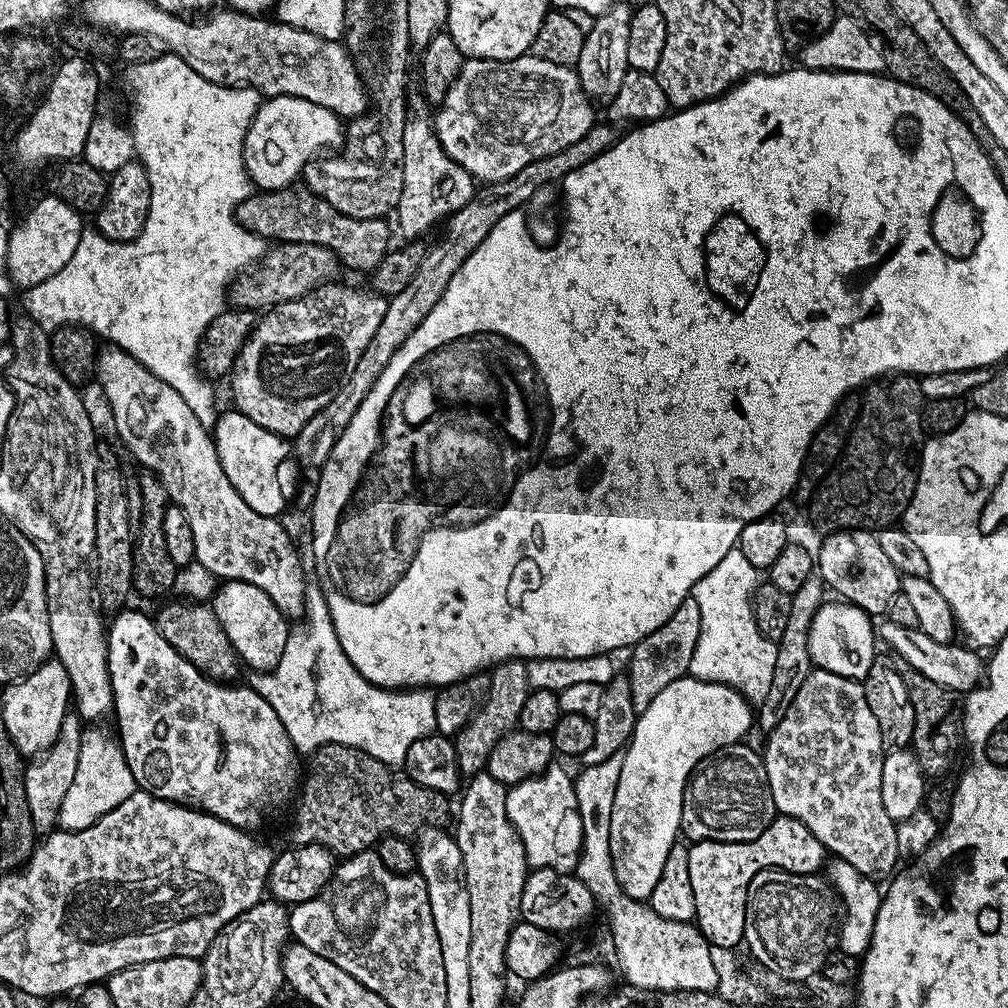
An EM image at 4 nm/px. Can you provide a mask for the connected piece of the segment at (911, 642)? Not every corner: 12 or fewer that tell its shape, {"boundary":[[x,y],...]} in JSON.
{"boundary":[[891,622],[878,636],[953,694],[981,683],[981,653]]}

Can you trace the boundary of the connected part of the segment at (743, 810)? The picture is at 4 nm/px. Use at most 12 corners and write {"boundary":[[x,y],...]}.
{"boundary":[[731,744],[684,787],[689,841],[756,840],[777,815],[764,757]]}

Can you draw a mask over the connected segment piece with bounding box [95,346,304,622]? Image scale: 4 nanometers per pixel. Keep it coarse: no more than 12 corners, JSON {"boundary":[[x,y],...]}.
{"boundary":[[99,349],[112,424],[194,530],[195,563],[304,612],[277,517],[242,502],[174,386]]}

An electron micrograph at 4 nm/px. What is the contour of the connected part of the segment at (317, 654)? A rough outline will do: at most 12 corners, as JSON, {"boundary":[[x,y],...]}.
{"boundary":[[332,623],[289,631],[250,687],[297,753],[403,765],[436,732],[427,688],[380,688]]}

